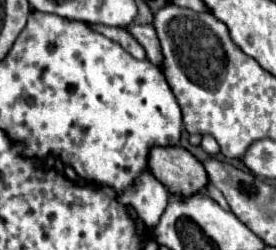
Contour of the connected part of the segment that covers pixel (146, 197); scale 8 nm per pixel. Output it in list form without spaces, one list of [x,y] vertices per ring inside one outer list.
[[[144,173],[140,179],[136,179],[136,187],[118,196],[117,200],[124,205],[132,205],[146,229],[152,233],[168,207],[170,193],[152,173]]]

